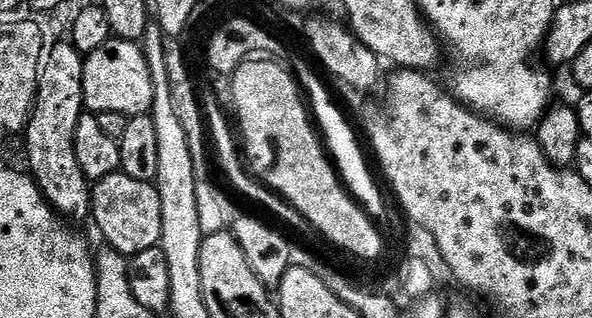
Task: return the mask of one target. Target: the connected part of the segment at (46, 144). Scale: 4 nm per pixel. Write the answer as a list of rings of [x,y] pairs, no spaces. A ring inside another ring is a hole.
[[[68,41],[47,52],[40,73],[40,88],[36,90],[36,106],[32,109],[26,128],[28,163],[32,166],[30,174],[44,192],[44,198],[61,216],[69,220],[87,220],[92,206],[92,187],[82,173],[74,149],[80,116],[86,111],[83,93],[84,61],[85,56]]]

